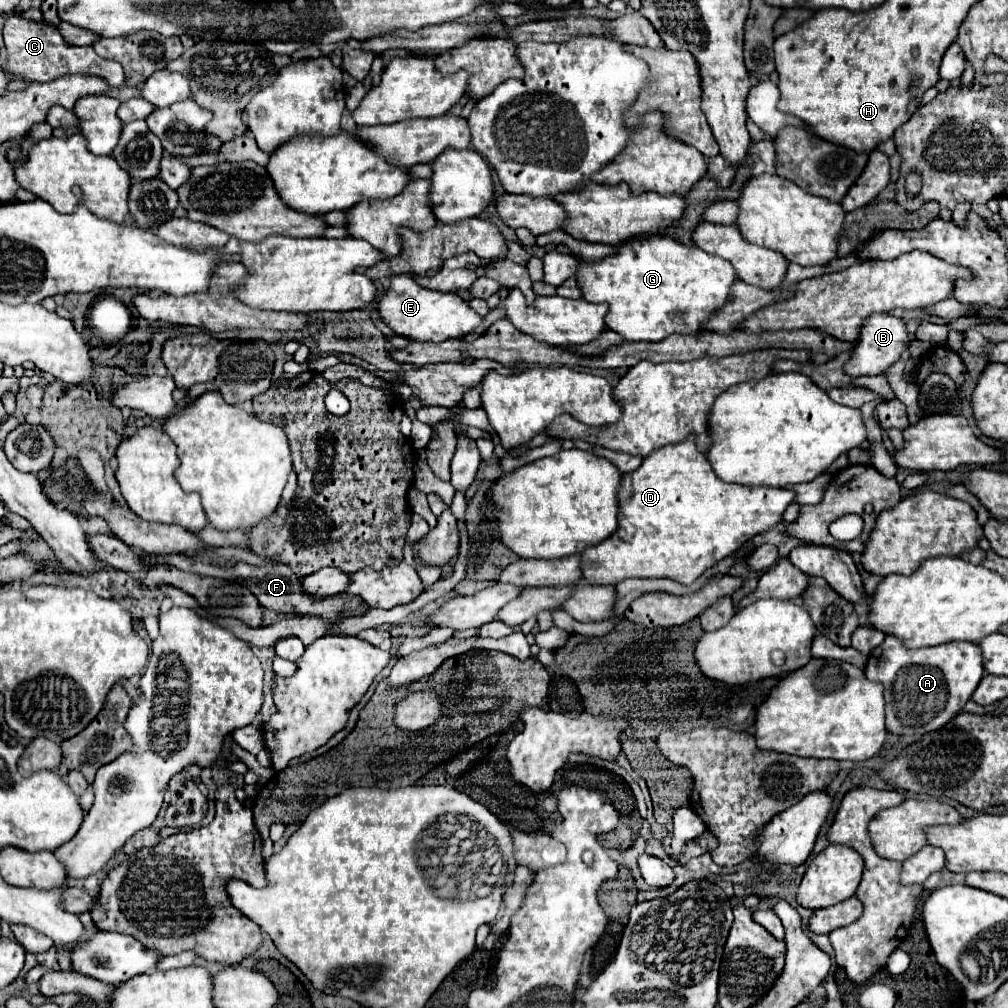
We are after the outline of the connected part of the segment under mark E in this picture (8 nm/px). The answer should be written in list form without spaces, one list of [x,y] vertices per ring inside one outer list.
[[[392,275],[390,289],[378,299],[376,305],[380,319],[400,337],[408,337],[412,341],[446,341],[446,339],[464,339],[464,335],[472,333],[480,323],[482,317],[468,307],[464,299],[456,293],[440,293],[420,287],[410,275]]]

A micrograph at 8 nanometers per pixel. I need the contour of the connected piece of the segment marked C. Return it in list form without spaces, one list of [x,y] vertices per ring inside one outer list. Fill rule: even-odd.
[[[12,15],[4,23],[4,45],[8,51],[5,70],[15,76],[23,77],[26,81],[52,81],[56,77],[64,77],[70,73],[82,73],[82,75],[102,77],[112,87],[124,85],[124,73],[116,61],[106,61],[98,57],[92,47],[66,45],[60,31],[48,23],[26,21],[20,19],[18,15]]]

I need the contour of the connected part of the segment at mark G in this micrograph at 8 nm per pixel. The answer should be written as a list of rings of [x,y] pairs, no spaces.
[[[668,235],[656,237],[632,237],[628,243],[616,247],[614,255],[598,261],[582,261],[576,271],[576,283],[586,301],[608,303],[608,329],[620,333],[628,341],[662,341],[668,335],[696,335],[700,323],[712,315],[728,299],[730,287],[736,281],[730,261],[710,255],[696,245],[684,245]]]

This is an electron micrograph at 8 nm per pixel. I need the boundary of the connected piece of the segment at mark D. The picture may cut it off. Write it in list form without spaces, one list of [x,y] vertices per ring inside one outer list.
[[[692,437],[688,441],[680,441],[676,445],[664,445],[650,453],[642,461],[642,465],[634,473],[624,473],[624,481],[620,481],[620,521],[616,533],[602,541],[600,545],[592,545],[592,549],[584,549],[580,555],[584,557],[582,577],[590,585],[616,585],[626,577],[640,579],[672,579],[682,585],[690,585],[714,563],[730,557],[738,547],[750,541],[754,535],[768,531],[778,521],[782,521],[782,513],[792,503],[794,493],[776,487],[748,487],[748,485],[732,485],[724,483],[712,471],[704,453],[698,451]]]

